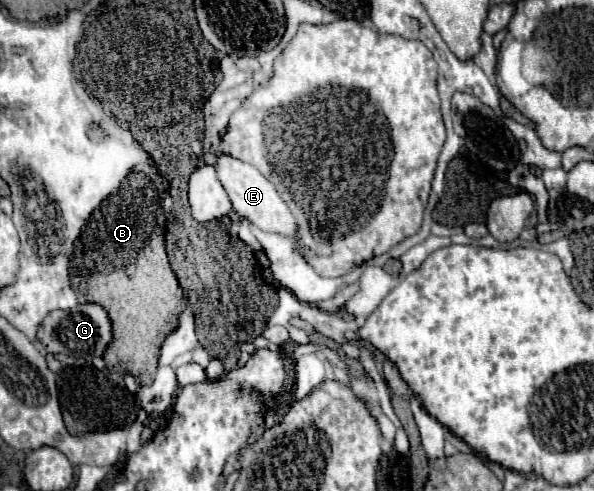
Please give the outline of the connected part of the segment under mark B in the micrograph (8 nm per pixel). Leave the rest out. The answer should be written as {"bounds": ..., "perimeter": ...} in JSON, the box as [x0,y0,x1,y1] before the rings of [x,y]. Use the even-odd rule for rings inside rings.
{"bounds":[69,182,185,386],"perimeter":[[[155,182],[123,184],[117,192],[101,202],[101,216],[95,216],[95,212],[91,214],[91,226],[87,230],[83,228],[87,236],[79,236],[79,240],[75,240],[75,252],[69,264],[71,288],[81,292],[87,302],[103,306],[109,314],[113,326],[113,342],[103,354],[107,370],[111,374],[131,374],[143,386],[153,382],[159,364],[161,344],[177,328],[181,308],[185,306],[183,290],[177,282],[175,272],[169,266],[169,258],[165,252],[165,214],[161,204],[153,204],[153,200],[159,200],[159,194],[155,192]]]}

